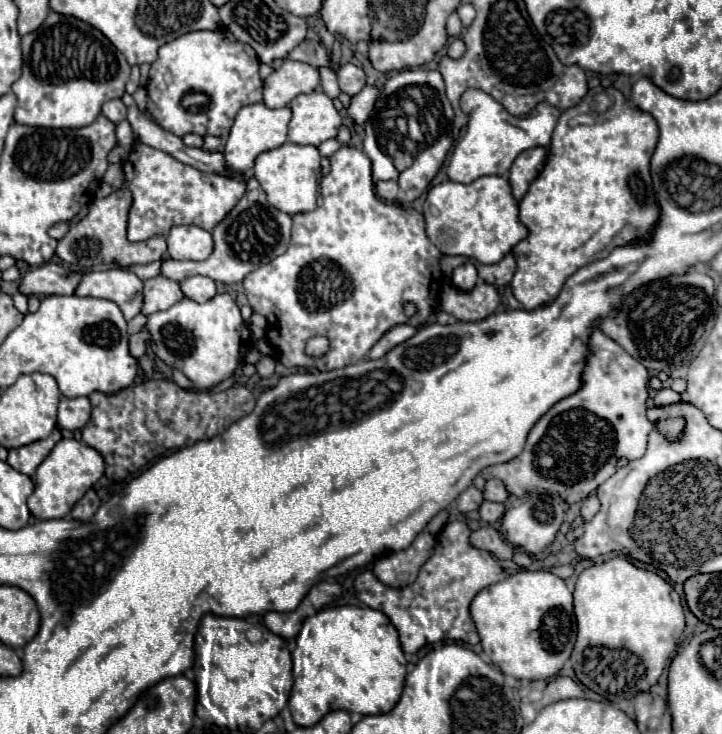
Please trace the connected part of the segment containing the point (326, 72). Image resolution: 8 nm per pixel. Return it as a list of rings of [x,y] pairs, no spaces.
[[[319,67],[319,75],[321,75],[321,87],[323,87],[323,91],[331,99],[337,99],[339,97],[339,85],[337,85],[335,71],[329,69],[329,67]]]

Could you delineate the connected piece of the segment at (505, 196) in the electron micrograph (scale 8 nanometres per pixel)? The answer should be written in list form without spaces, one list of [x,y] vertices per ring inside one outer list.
[[[497,175],[479,177],[469,185],[445,181],[431,187],[423,205],[423,217],[427,237],[443,255],[461,255],[483,265],[499,263],[503,255],[511,253],[515,243],[527,237],[527,229],[519,221],[519,205],[511,195],[509,181]]]

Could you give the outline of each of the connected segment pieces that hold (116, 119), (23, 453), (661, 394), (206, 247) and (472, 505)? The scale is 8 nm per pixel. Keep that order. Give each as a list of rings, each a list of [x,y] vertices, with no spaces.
[[[111,99],[103,105],[103,115],[107,115],[107,119],[111,119],[113,123],[121,123],[127,117],[127,107],[121,99]]]
[[[55,427],[53,433],[47,437],[47,439],[41,439],[41,441],[35,441],[31,445],[25,445],[25,447],[19,447],[19,449],[11,449],[9,451],[9,459],[7,463],[19,471],[19,473],[25,473],[25,475],[33,475],[37,465],[51,453],[51,449],[55,447],[55,443],[61,439],[61,429]]]
[[[661,389],[661,391],[655,393],[653,401],[655,401],[655,405],[659,405],[659,407],[661,407],[661,405],[673,405],[673,403],[679,403],[679,401],[681,401],[681,395],[675,393],[673,389]]]
[[[177,225],[169,231],[167,253],[175,261],[203,261],[213,253],[211,233],[195,225]]]
[[[473,485],[467,487],[467,489],[457,497],[457,509],[459,509],[461,513],[477,511],[481,503],[483,503],[483,493],[477,491]]]

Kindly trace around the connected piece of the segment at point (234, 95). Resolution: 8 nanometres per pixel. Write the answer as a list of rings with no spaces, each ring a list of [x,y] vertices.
[[[227,29],[191,31],[187,35],[181,35],[179,39],[165,43],[159,49],[157,61],[151,65],[147,83],[147,111],[163,129],[171,131],[177,137],[197,133],[203,137],[217,135],[225,139],[227,131],[231,131],[231,123],[235,121],[237,111],[245,105],[263,101],[263,81],[259,77],[259,65],[261,63],[255,51],[247,43],[237,41]]]

